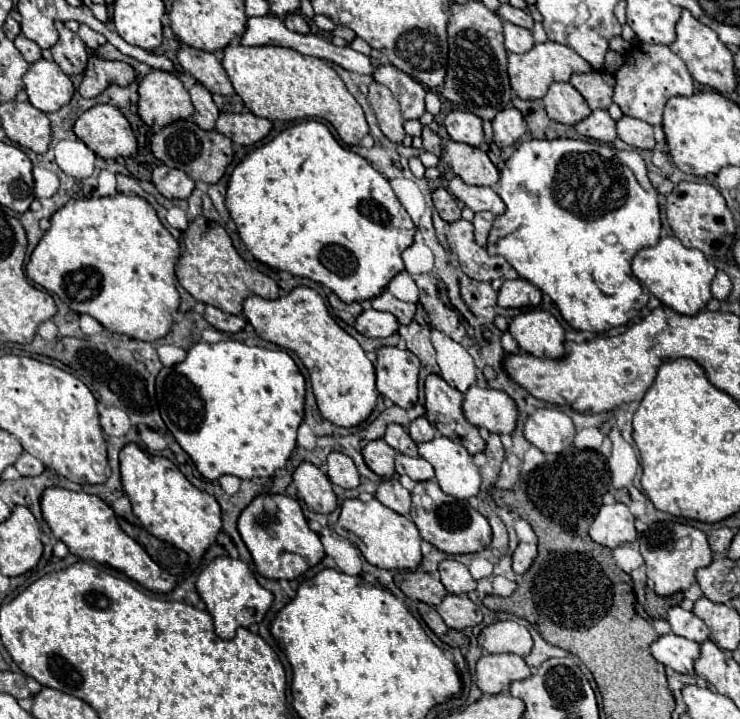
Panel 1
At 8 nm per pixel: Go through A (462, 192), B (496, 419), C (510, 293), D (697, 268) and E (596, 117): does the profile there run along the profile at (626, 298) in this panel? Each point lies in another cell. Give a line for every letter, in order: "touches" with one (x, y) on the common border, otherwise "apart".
A: touches (503, 203)
B: apart
C: touches (532, 283)
D: touches (633, 258)
E: touches (592, 139)

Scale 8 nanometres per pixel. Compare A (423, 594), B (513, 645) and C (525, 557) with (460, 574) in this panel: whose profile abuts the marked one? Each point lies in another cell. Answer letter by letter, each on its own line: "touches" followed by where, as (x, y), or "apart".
A: touches (442, 583)
B: apart
C: apart

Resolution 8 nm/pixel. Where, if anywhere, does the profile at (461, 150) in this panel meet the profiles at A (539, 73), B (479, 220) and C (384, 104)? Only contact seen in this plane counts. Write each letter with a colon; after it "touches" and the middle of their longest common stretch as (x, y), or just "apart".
A: apart
B: apart
C: apart

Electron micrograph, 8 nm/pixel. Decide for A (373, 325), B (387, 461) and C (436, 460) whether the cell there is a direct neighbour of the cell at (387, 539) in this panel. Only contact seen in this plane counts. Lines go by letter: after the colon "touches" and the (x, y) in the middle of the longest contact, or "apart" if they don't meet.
A: apart
B: apart
C: apart

